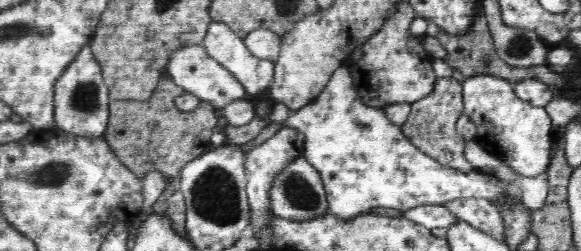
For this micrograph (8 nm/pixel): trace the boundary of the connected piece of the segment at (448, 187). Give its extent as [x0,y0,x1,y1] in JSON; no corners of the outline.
[264,65,509,223]

